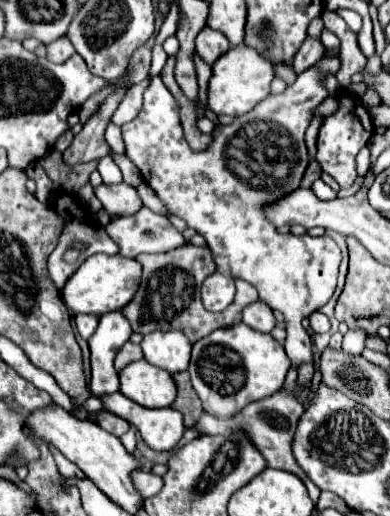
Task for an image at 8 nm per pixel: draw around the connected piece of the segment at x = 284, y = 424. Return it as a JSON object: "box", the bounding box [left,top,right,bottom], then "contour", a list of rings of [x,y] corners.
{"box":[196,392,320,500],"contour":[[[280,392],[268,396],[268,398],[262,398],[262,400],[256,400],[252,404],[248,404],[240,414],[232,416],[232,418],[214,418],[210,416],[208,412],[204,412],[204,416],[198,420],[196,424],[196,430],[202,432],[202,434],[230,434],[232,430],[246,430],[246,434],[252,438],[252,442],[256,444],[256,448],[262,452],[262,456],[266,458],[268,466],[272,468],[278,468],[278,470],[288,470],[292,474],[296,474],[308,488],[308,494],[312,500],[318,500],[320,496],[320,488],[316,488],[312,484],[312,480],[306,476],[306,472],[296,464],[294,460],[294,454],[292,454],[292,440],[294,440],[294,434],[296,434],[296,426],[298,426],[298,420],[304,412],[304,406],[298,404],[296,400],[296,394],[294,396],[284,396]]]}

